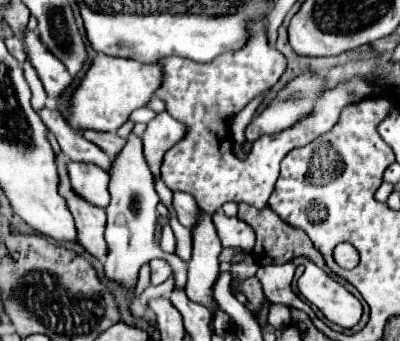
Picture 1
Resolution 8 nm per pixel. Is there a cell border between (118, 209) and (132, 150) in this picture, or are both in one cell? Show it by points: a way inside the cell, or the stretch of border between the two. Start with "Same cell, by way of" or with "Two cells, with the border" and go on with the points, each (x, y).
Same cell, by way of (120, 209)

